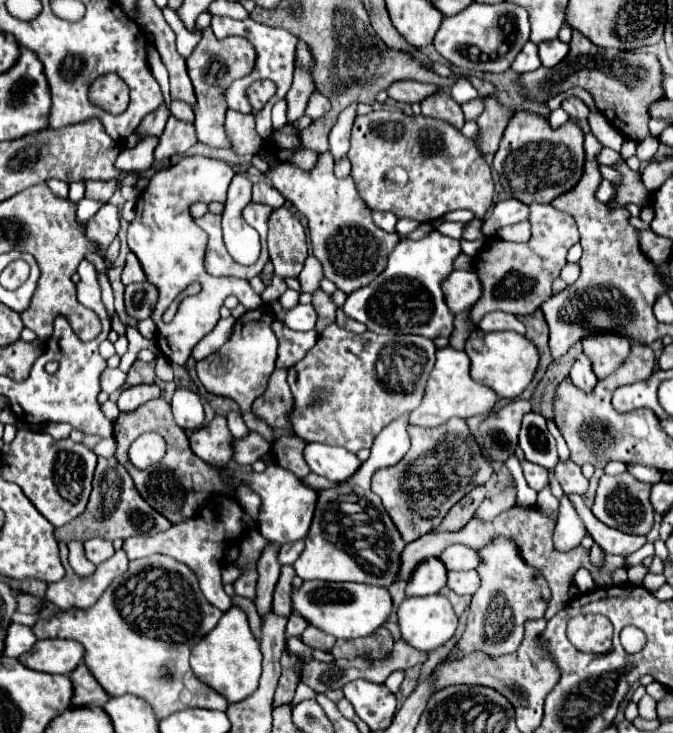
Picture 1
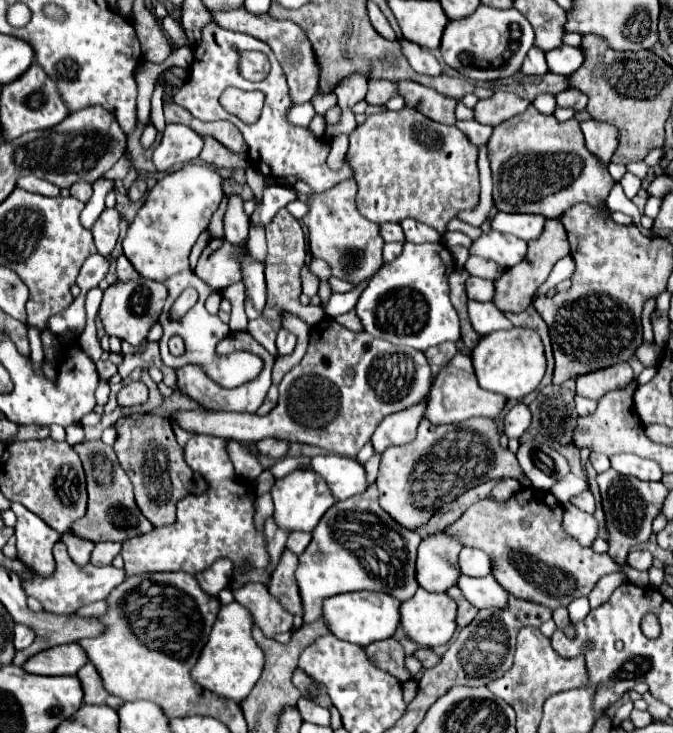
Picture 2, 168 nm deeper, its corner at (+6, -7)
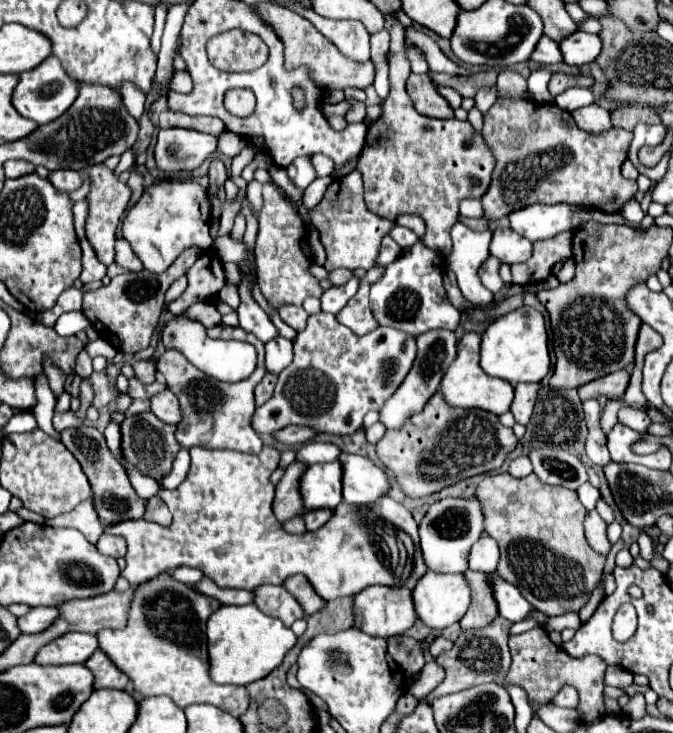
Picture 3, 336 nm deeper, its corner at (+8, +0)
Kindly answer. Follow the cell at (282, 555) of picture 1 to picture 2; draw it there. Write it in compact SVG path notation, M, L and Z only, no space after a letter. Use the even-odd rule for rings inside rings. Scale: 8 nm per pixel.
M296 531L296 533L290 533L286 547L288 547L292 553L300 555L300 553L308 547L310 539L312 539L312 533L300 533L300 531Z

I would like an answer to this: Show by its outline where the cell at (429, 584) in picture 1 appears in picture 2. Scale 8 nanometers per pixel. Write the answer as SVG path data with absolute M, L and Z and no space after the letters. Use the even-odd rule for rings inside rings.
M446 529L426 535L418 547L418 585L430 593L444 593L456 585L456 577L460 577L458 553L462 547L460 537L448 535Z

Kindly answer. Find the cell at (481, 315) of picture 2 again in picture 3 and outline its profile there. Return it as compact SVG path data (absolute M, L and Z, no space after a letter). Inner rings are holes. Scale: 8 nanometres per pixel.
M460 222L452 226L454 246L452 246L452 254L446 260L446 266L456 274L462 296L474 306L494 302L494 294L490 294L490 290L486 290L480 278L476 276L478 266L490 256L488 252L490 238L492 238L490 230L474 232Z

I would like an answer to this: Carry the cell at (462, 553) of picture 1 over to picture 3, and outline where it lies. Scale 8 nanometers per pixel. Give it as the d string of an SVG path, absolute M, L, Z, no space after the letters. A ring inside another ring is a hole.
M482 534L482 538L470 548L470 556L468 556L468 562L470 562L470 570L478 570L478 572L494 572L496 566L498 566L498 544Z

